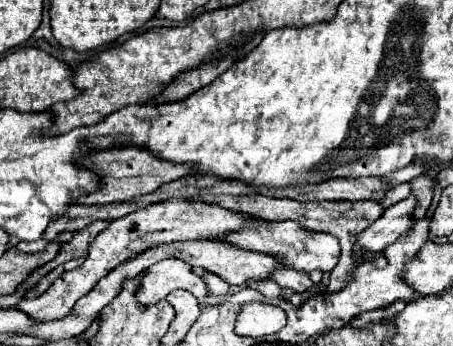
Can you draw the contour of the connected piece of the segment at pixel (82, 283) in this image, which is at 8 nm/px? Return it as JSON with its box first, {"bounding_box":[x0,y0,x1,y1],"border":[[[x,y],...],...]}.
{"bounding_box":[19,197,257,321],"border":[[[179,197],[179,199],[167,199],[155,205],[147,205],[145,209],[137,209],[121,219],[111,221],[111,225],[97,235],[97,239],[89,247],[89,255],[85,263],[73,271],[67,271],[61,275],[43,295],[35,299],[23,299],[19,303],[21,311],[35,317],[37,321],[47,319],[59,319],[65,317],[77,299],[81,299],[87,291],[91,291],[101,277],[105,277],[113,267],[121,265],[127,259],[133,259],[135,255],[143,253],[149,247],[171,243],[171,241],[189,241],[189,239],[213,239],[223,241],[229,233],[239,231],[241,227],[255,223],[257,219],[247,217],[243,213],[225,211],[213,203],[201,203],[193,201],[191,197]]]}

